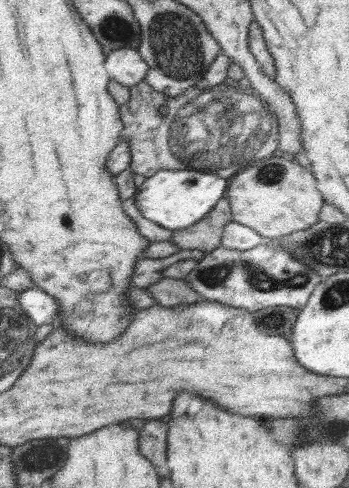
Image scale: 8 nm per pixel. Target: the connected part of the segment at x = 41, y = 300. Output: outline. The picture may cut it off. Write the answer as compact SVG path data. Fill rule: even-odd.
M34 286L27 290L18 292L19 307L30 317L30 320L37 326L44 323L56 325L58 301L44 293L42 289Z

